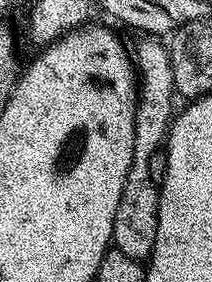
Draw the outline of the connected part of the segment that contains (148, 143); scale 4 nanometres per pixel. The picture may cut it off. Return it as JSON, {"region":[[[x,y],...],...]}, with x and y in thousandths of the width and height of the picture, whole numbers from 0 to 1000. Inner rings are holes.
{"region":[[[675,131],[627,167],[627,220],[646,255],[646,362],[637,369],[637,482],[627,486],[627,571],[590,628],[590,670],[571,684],[571,727],[552,727],[552,770],[533,770],[524,855],[538,887],[660,926],[712,915],[712,887],[741,855],[741,755],[750,752],[755,652],[703,628],[703,557],[774,518],[816,397],[830,390],[830,316],[807,241],[807,188],[745,135]]]}

